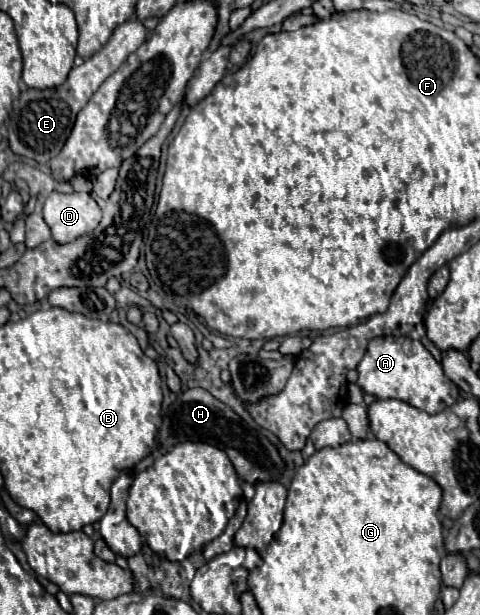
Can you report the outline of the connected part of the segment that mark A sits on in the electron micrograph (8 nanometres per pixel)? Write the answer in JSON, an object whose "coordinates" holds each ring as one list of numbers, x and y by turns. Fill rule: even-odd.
{"coordinates":[[375,337,369,341,365,357,357,365,357,385,377,399,399,399,427,413,439,413,451,407,459,397,459,387,445,377,433,355,409,337]]}

